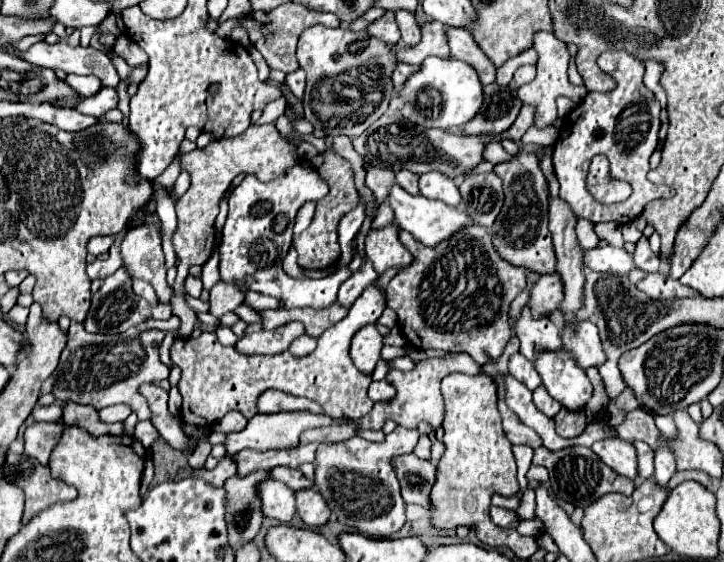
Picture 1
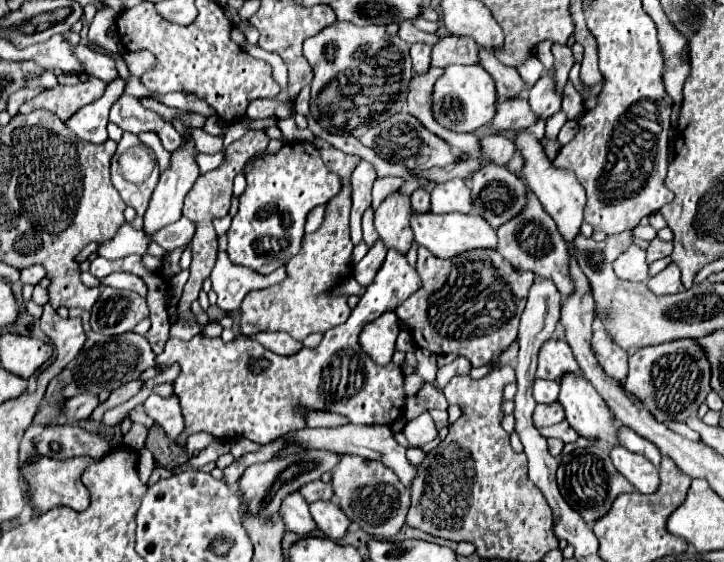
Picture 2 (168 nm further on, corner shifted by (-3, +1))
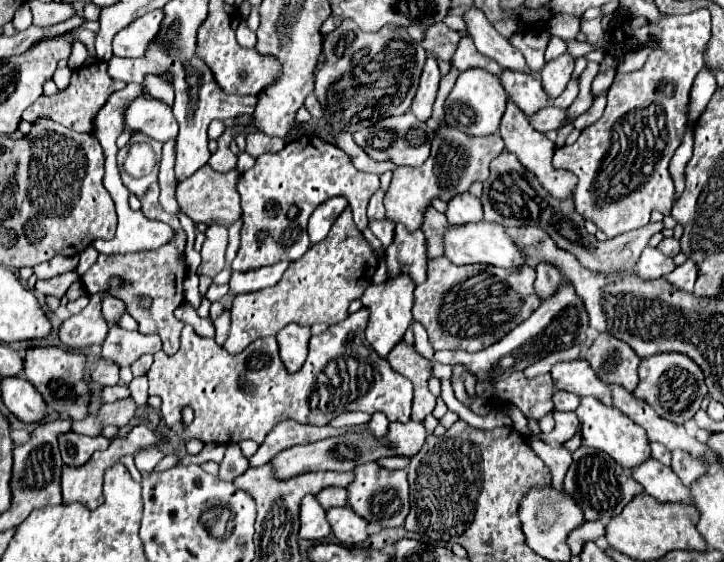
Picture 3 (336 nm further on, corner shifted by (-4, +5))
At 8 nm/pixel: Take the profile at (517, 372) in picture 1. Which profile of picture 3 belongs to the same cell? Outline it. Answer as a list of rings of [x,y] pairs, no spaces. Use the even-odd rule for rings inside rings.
[[[557,390],[557,394],[553,396],[553,402],[555,402],[555,410],[559,412],[575,412],[577,406],[579,406],[579,400],[575,394],[565,394],[561,390]]]

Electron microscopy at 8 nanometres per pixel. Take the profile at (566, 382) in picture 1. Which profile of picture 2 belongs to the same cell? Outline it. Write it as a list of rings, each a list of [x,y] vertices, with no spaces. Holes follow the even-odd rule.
[[[564,374],[560,380],[558,402],[566,410],[566,420],[570,426],[586,438],[606,440],[608,446],[616,446],[616,424],[612,412],[600,394],[586,382],[580,374]]]

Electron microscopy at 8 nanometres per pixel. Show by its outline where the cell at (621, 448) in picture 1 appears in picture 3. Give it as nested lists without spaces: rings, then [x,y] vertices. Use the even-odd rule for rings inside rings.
[[[649,458],[645,466],[637,466],[637,470],[633,470],[631,474],[645,488],[645,492],[657,498],[659,502],[693,504],[689,488],[683,486],[679,476],[669,466],[663,466],[655,458]]]

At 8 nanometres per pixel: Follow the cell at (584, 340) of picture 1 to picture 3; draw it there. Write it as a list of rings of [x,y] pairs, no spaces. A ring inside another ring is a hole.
[[[599,334],[599,338],[587,350],[585,360],[601,382],[619,384],[629,392],[637,388],[637,368],[641,358],[631,350],[629,344],[613,338],[611,334]]]

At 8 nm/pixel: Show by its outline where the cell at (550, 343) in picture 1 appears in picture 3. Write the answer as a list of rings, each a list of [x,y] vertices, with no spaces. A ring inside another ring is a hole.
[[[583,358],[573,360],[573,362],[555,364],[551,370],[551,376],[553,376],[557,390],[565,390],[565,392],[577,394],[581,398],[593,396],[593,398],[601,400],[603,404],[613,406],[609,386],[599,382],[599,378],[593,374],[593,370],[589,370],[589,364],[585,364]]]

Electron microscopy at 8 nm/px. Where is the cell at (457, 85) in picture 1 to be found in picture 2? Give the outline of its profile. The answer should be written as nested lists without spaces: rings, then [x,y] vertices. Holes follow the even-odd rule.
[[[478,64],[472,66],[446,66],[444,74],[434,84],[432,114],[436,122],[454,132],[474,132],[494,118],[496,88],[492,76]]]

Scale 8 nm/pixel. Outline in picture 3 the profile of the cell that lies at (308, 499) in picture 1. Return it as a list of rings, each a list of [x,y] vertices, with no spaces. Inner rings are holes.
[[[333,508],[327,510],[333,536],[345,546],[357,546],[367,540],[367,520],[359,518],[351,508]]]

